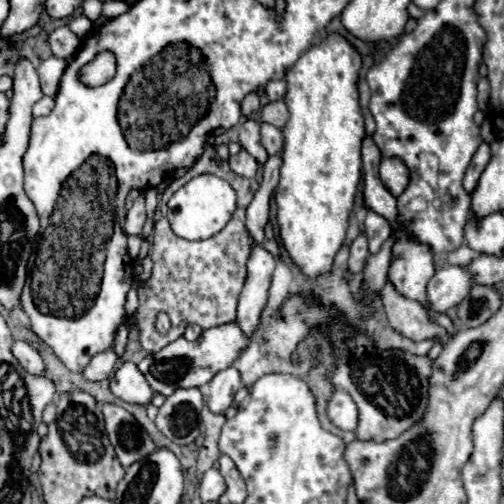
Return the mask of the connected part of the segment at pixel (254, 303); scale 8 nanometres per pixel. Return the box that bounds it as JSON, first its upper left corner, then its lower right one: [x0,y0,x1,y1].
[236,245,276,337]

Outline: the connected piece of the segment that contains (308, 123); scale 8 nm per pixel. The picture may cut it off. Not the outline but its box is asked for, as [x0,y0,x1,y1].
[274,35,366,279]

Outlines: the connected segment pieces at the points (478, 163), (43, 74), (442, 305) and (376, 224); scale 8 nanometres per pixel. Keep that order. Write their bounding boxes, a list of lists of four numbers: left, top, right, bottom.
[[464,143,492,193],[38,57,66,95],[426,267,474,313],[364,211,392,253]]

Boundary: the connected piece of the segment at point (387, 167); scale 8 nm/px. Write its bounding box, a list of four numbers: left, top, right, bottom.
[380,157,408,197]

